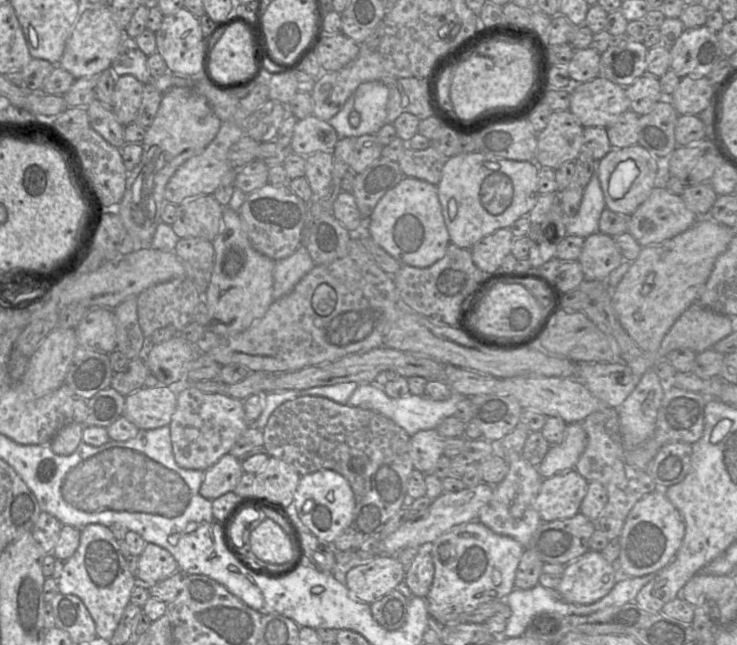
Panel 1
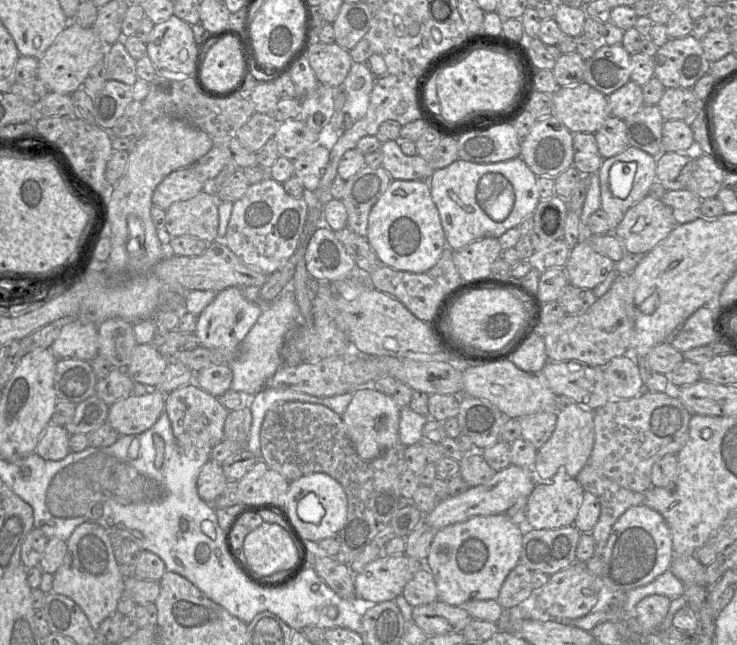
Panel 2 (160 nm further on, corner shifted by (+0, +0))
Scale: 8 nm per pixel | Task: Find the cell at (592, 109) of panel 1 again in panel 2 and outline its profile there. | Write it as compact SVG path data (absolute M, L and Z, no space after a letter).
M582 81L575 85L560 86L552 94L552 115L572 133L595 133L611 113L607 96Z

